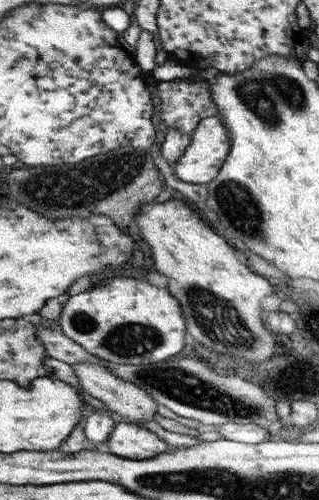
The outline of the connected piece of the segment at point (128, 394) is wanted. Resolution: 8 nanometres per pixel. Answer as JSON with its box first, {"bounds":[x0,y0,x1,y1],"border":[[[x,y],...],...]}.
{"bounds":[72,362,157,423],"border":[[[81,362],[81,364],[75,364],[72,366],[81,388],[87,394],[91,394],[93,398],[101,400],[103,404],[109,407],[109,410],[117,412],[123,418],[127,419],[129,423],[135,423],[144,420],[154,420],[153,417],[157,414],[157,402],[153,400],[152,396],[149,396],[145,389],[139,388],[136,384],[122,379],[119,375],[111,372],[105,366],[101,364],[87,364],[87,362]]]}

